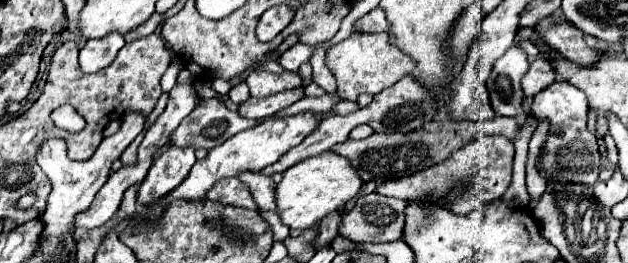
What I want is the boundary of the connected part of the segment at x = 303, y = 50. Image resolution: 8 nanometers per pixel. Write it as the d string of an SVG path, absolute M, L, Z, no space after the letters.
M295 44L293 48L285 50L283 56L279 58L279 64L285 68L285 70L299 70L299 66L303 62L309 62L311 58L311 52L313 52L313 46L307 46L307 44Z

